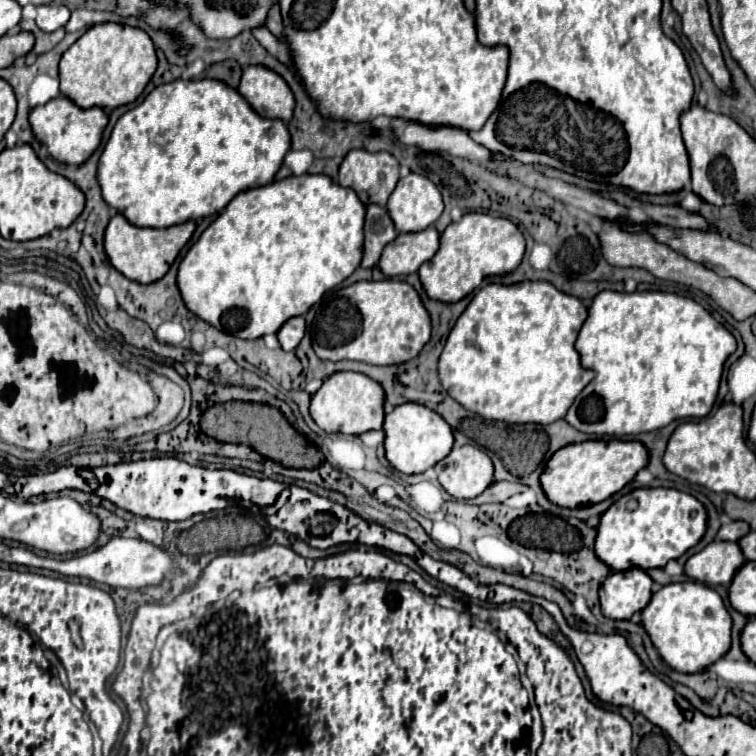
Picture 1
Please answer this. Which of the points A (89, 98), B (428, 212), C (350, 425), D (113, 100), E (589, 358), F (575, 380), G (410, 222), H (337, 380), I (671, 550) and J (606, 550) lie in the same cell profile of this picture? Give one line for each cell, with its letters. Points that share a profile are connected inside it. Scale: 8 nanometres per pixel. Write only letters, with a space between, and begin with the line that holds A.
A D
B G
C H
E
F
I J

